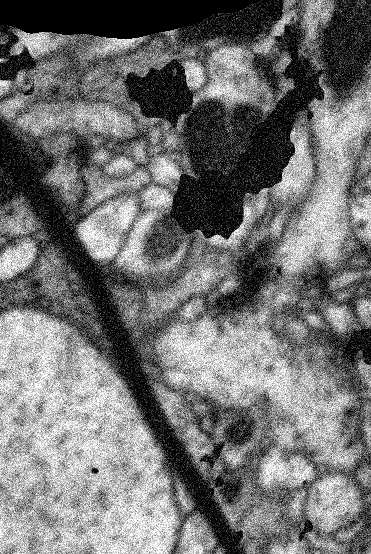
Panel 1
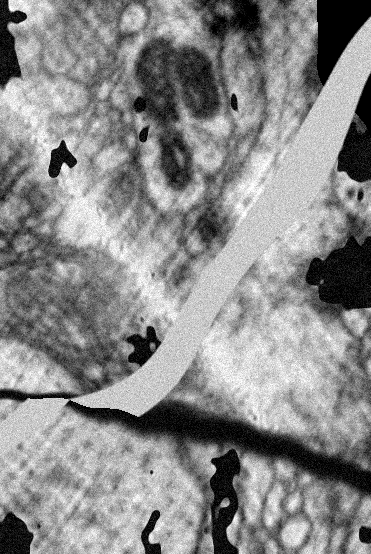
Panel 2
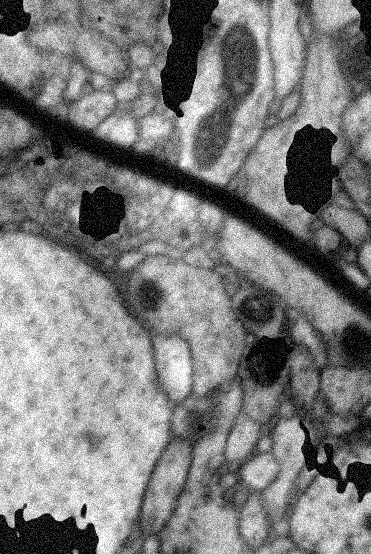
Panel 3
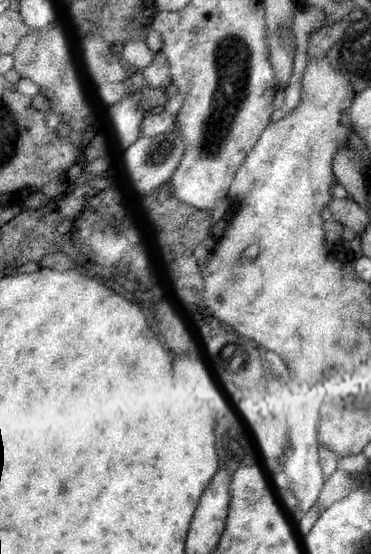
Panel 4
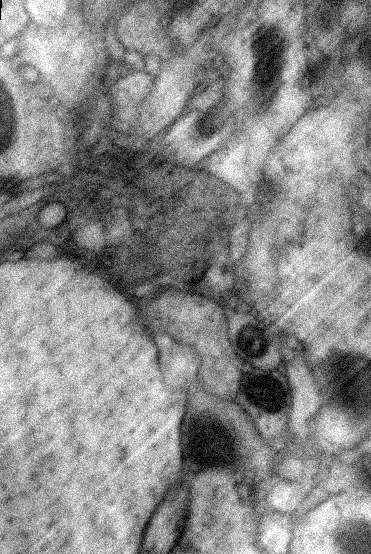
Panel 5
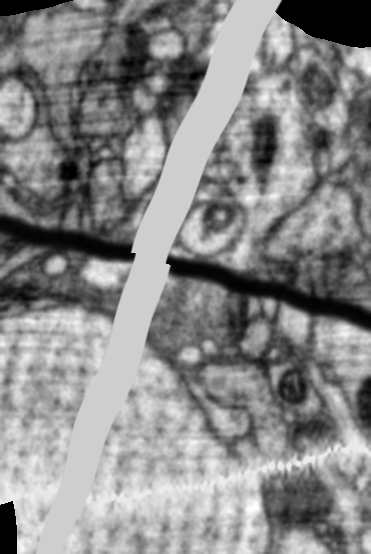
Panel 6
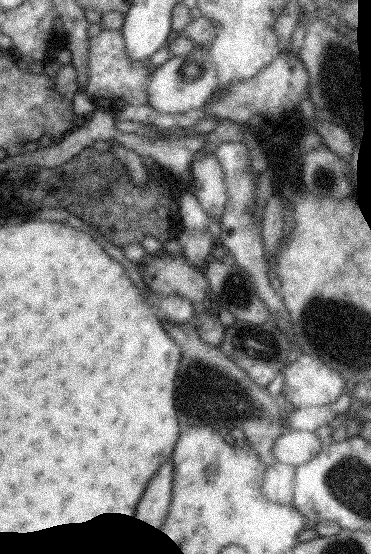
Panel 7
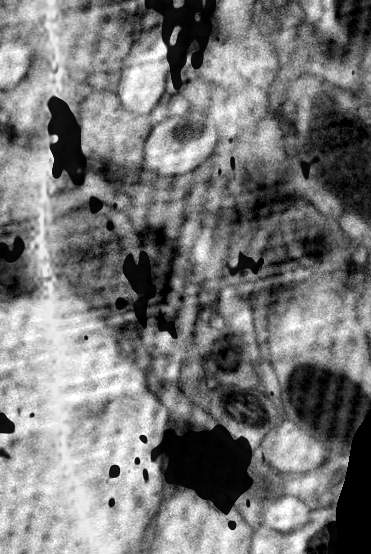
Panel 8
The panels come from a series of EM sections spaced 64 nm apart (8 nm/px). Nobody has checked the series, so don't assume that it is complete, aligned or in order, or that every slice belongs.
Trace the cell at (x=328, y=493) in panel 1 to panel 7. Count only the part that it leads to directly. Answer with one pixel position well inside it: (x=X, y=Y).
(x=308, y=383)

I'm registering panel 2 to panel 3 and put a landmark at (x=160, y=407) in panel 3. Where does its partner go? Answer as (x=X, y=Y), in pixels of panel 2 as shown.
(x=195, y=472)

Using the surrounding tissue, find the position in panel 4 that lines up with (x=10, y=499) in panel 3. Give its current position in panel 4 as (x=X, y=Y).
(x=58, y=525)

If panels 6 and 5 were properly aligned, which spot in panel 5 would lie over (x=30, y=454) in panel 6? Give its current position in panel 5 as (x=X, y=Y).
(x=10, y=381)

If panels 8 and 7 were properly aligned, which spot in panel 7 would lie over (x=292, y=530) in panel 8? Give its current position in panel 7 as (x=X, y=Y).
(x=308, y=465)

